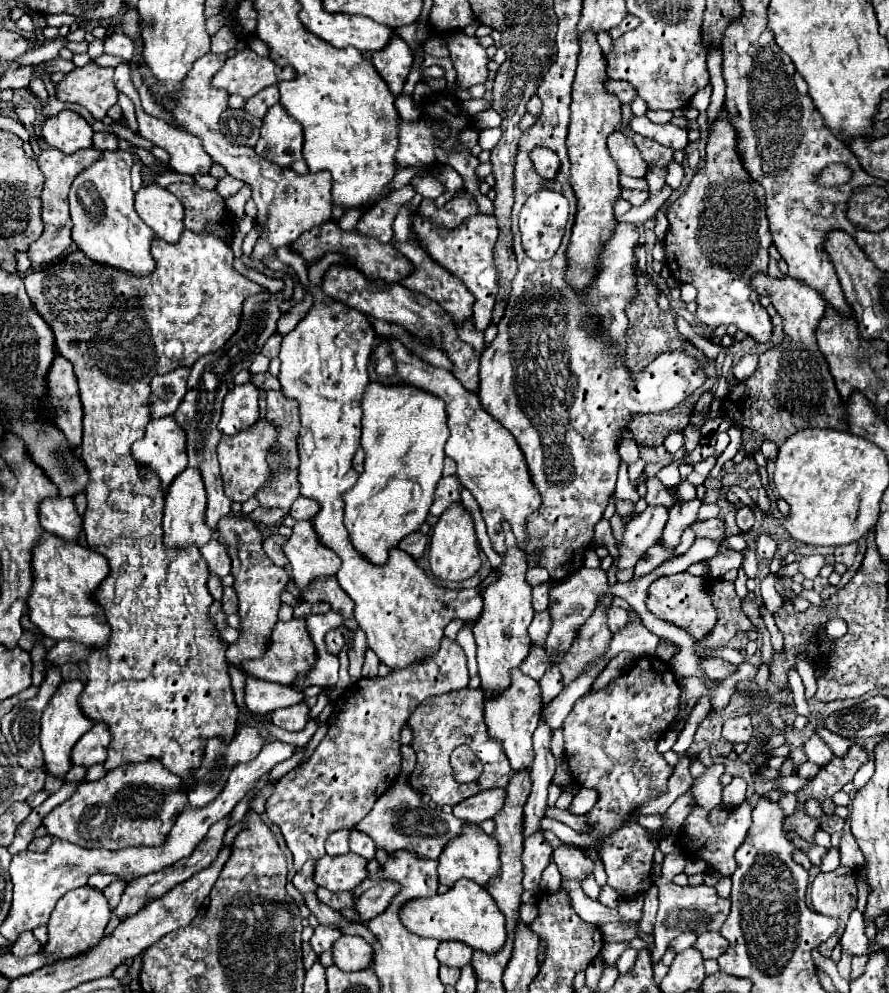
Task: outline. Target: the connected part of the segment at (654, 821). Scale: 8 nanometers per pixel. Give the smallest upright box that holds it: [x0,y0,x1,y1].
[635,815,663,833]

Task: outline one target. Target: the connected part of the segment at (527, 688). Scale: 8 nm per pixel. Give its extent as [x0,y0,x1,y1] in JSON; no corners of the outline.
[485,667,541,771]

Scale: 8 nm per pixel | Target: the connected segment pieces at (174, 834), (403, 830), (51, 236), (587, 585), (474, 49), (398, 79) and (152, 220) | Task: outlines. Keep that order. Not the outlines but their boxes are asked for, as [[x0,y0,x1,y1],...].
[[1,743,295,941],[357,781,467,859],[27,139,101,267],[547,567,609,663],[447,31,487,89],[363,35,413,97],[135,183,185,243]]

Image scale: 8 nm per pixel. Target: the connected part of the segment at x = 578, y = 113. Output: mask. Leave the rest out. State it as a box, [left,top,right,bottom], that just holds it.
[567,31,621,289]

